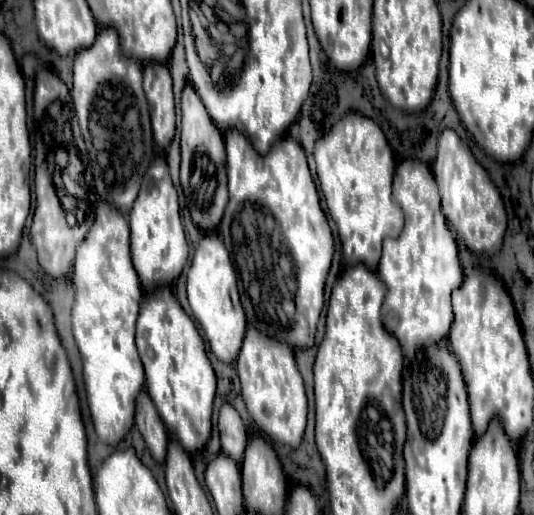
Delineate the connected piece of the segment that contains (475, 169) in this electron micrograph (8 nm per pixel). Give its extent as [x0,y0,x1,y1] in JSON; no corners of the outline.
[432,128,506,254]

